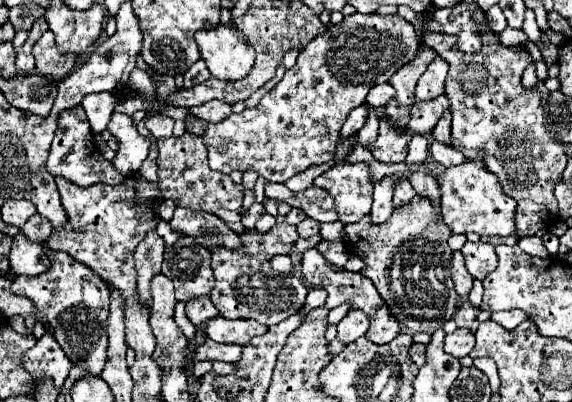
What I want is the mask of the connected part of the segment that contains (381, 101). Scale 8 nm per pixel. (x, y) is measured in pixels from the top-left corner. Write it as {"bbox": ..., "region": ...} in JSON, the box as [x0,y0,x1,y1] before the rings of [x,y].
{"bbox":[366,83,394,109],"region":[[[382,83],[382,85],[376,85],[374,89],[370,89],[366,101],[378,109],[378,107],[384,107],[390,99],[394,99],[394,87],[390,83]]]}

